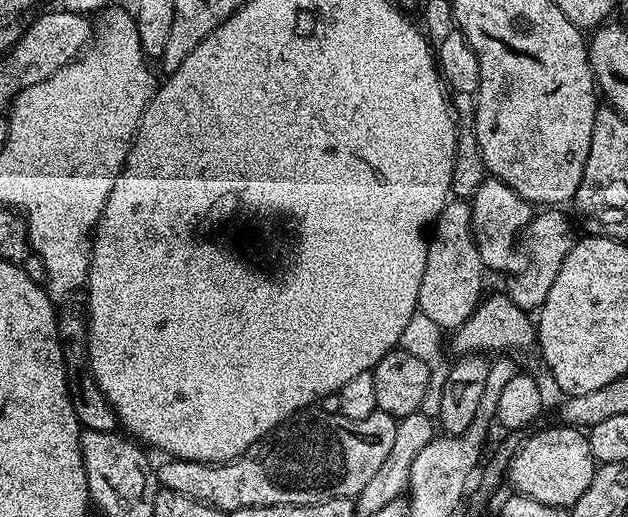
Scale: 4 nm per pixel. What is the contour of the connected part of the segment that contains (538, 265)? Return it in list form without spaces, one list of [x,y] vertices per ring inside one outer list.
[[[550,207],[541,211],[544,212],[540,214],[537,212],[531,218],[520,239],[523,249],[525,247],[530,255],[530,265],[526,271],[524,269],[511,276],[506,288],[506,293],[513,303],[529,311],[541,308],[543,301],[547,299],[548,290],[564,263],[564,258],[571,252],[576,242],[576,234],[574,235],[569,219],[560,212],[563,210]]]

